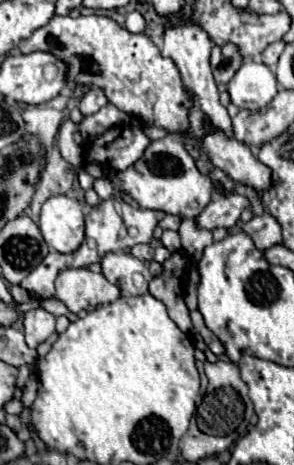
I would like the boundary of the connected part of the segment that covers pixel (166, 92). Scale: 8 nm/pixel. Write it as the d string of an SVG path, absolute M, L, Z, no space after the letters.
M54 16L28 40L20 42L20 52L50 52L66 64L68 86L100 88L116 108L140 116L148 124L168 132L188 130L190 98L182 86L176 64L164 58L146 34L132 34L108 16Z

